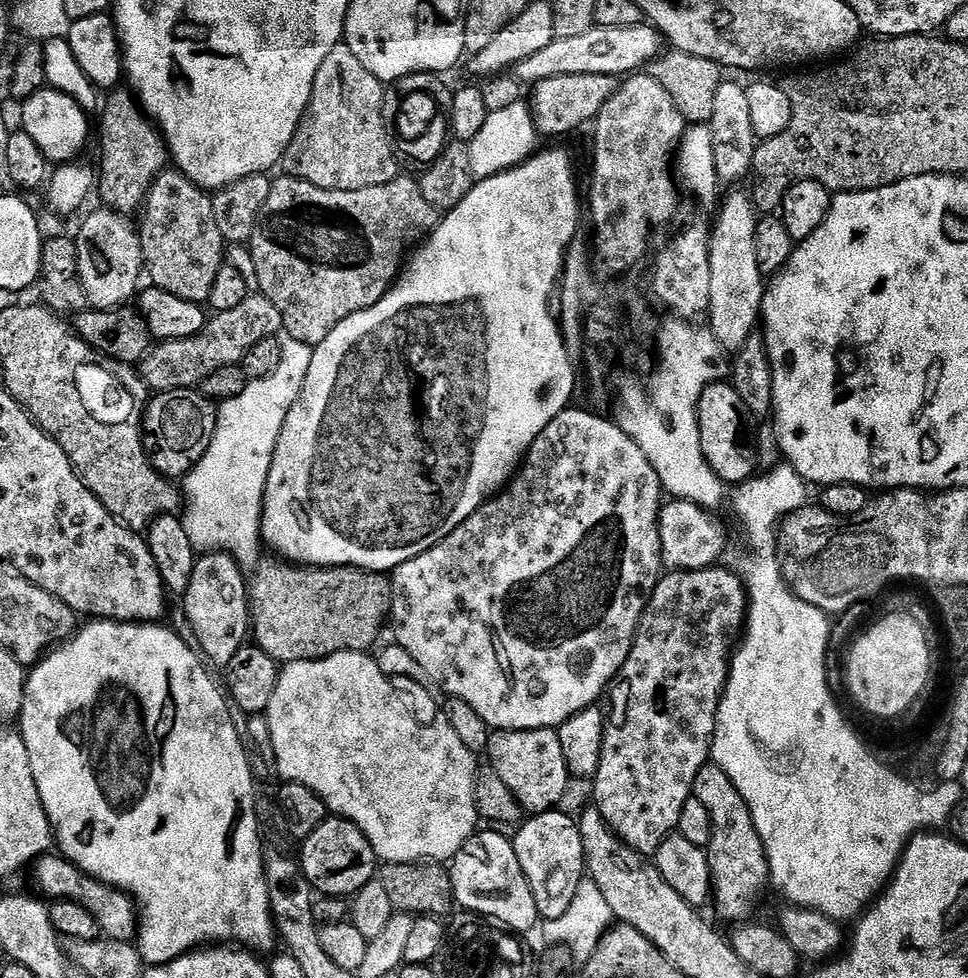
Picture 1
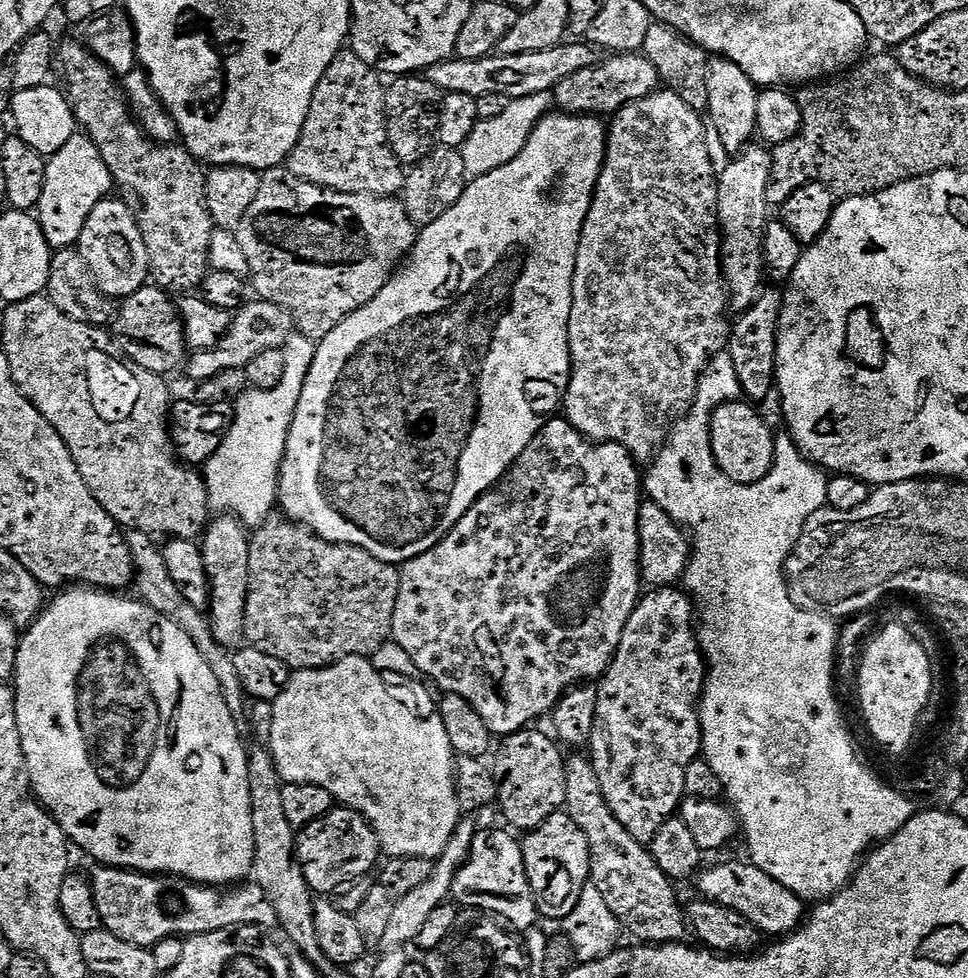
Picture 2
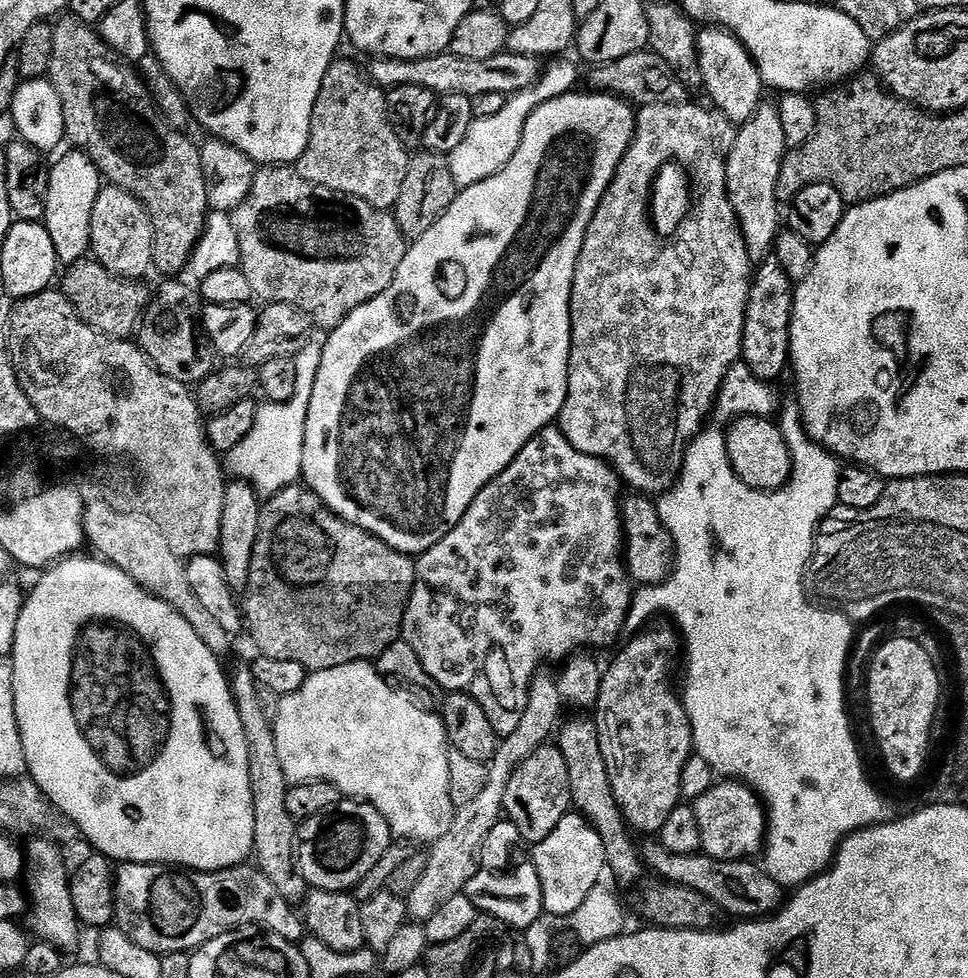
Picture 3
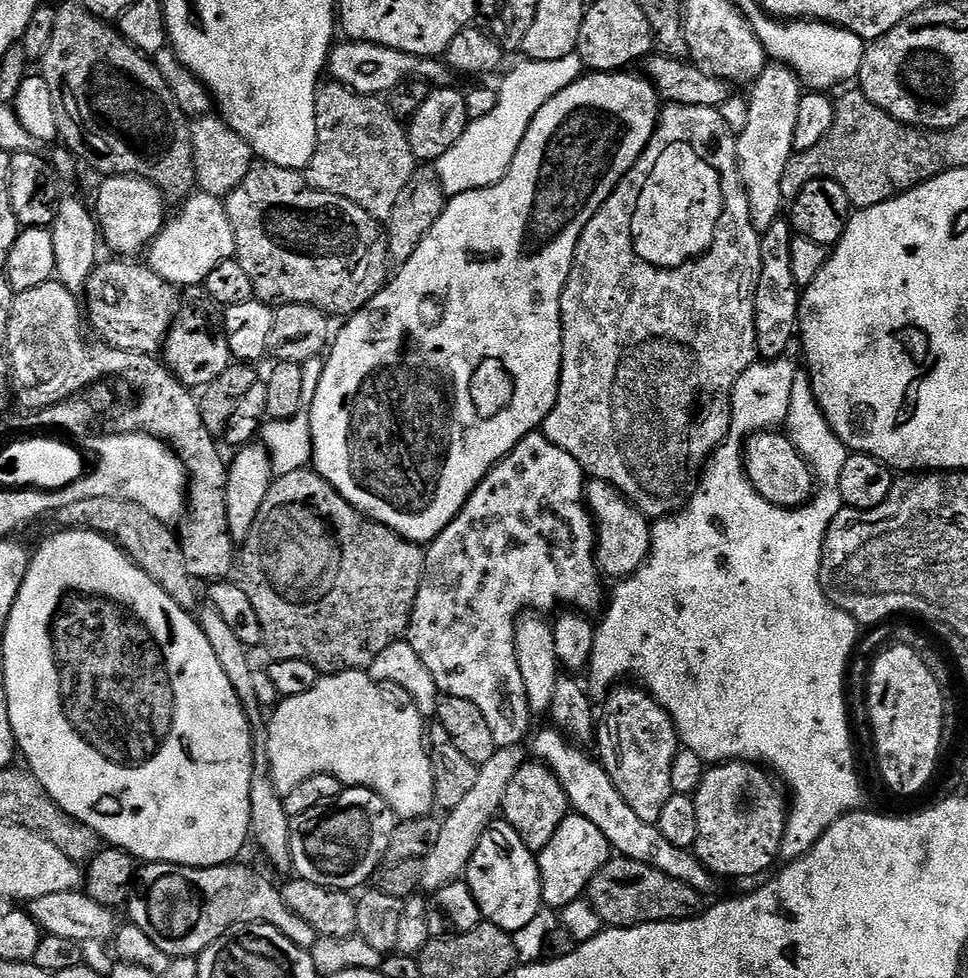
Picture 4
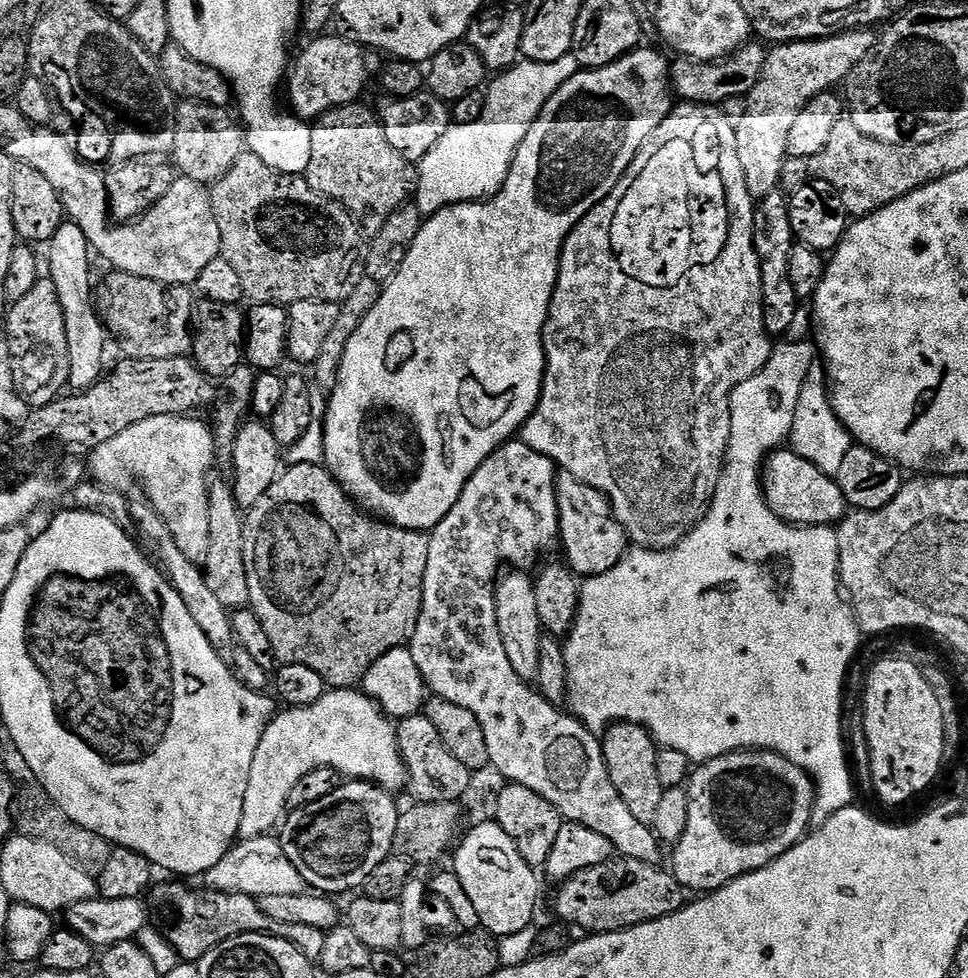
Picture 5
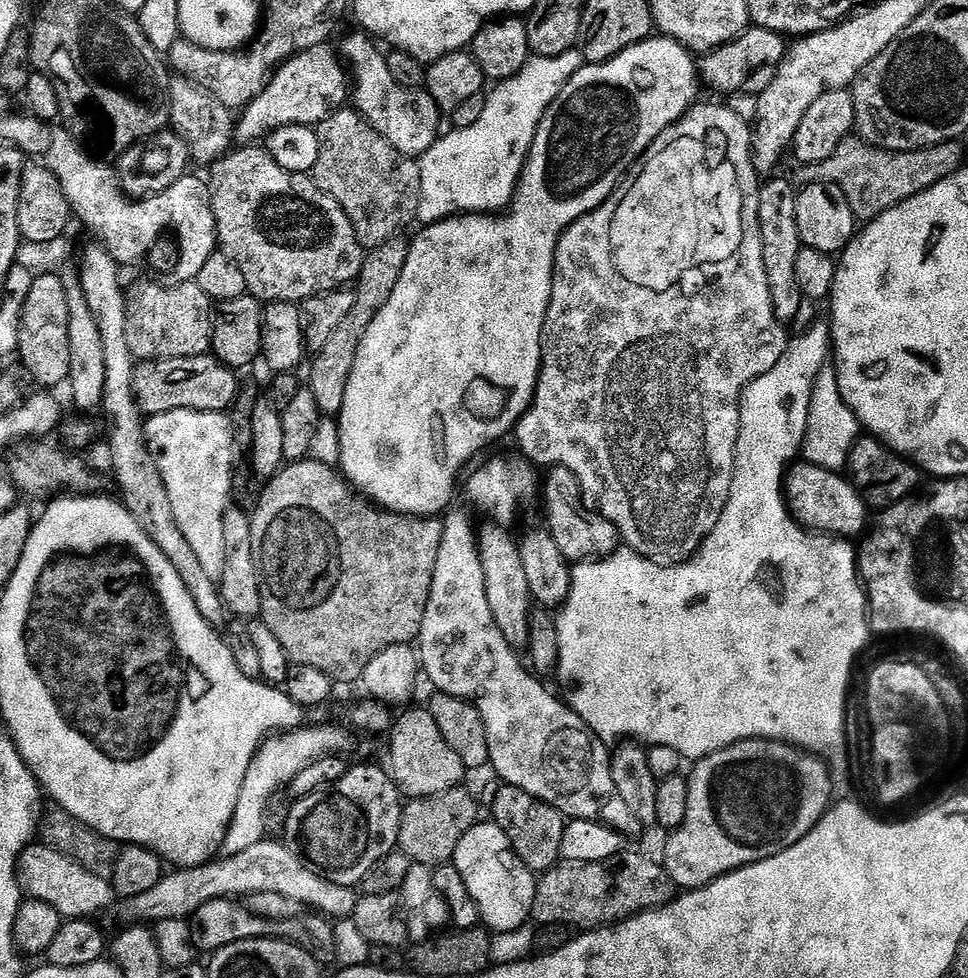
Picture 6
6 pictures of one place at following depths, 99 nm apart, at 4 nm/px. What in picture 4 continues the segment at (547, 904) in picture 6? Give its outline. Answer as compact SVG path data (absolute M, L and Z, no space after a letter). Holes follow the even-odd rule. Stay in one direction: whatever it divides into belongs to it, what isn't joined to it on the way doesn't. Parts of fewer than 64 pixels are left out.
M617 855L594 874L586 900L609 928L637 928L643 924L665 924L671 920L691 920L697 915L701 897L678 878L662 874L654 866Z

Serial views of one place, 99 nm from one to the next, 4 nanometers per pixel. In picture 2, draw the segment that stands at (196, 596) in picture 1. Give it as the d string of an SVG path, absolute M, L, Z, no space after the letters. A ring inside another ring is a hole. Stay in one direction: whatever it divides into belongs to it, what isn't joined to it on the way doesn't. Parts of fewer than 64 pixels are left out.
M222 514L216 519L209 523L199 541L210 593L206 616L217 643L223 648L232 650L244 640L244 619L248 597L248 575L250 574L250 536L235 516Z

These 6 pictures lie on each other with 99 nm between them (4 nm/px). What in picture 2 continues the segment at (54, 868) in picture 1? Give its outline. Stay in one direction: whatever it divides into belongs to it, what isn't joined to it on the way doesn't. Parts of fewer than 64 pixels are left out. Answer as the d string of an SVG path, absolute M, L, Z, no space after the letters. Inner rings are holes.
M96 866L90 875L94 902L98 908L103 931L112 932L122 942L130 942L139 948L155 949L157 944L171 941L171 936L187 938L207 932L227 932L247 926L252 930L277 927L278 913L268 895L255 882L244 882L239 886L207 886L167 874L133 872L127 868Z

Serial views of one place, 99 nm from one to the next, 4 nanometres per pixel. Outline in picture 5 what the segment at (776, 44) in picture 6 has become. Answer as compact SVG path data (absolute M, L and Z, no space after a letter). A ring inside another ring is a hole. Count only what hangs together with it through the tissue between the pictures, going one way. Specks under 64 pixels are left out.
M745 43L723 60L711 62L689 62L680 58L671 65L670 83L677 97L690 104L703 104L705 106L723 105L723 100L736 100L747 97L749 92L760 81L764 63L768 60L768 52L760 44Z

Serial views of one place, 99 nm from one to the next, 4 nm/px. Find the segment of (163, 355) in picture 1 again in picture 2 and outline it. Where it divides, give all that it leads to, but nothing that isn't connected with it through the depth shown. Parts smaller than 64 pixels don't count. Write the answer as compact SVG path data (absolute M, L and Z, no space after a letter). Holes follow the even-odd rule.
M249 299L236 309L228 325L228 332L213 348L193 351L187 357L188 376L192 382L199 382L206 378L214 378L214 374L222 374L222 370L245 368L250 362L250 358L256 358L258 354L262 354L262 350L284 348L293 335L292 316L287 310L273 304L271 300Z

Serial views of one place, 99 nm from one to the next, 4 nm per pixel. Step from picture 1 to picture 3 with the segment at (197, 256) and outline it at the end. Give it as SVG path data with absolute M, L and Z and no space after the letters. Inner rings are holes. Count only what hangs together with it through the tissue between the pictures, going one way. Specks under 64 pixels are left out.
M68 14L55 21L53 58L46 76L62 98L65 137L69 141L73 140L76 143L73 145L92 159L101 177L109 185L124 188L131 196L138 198L152 223L153 265L168 272L164 274L179 274L195 251L210 213L197 141L183 136L178 129L171 128L164 121L163 114L156 109L156 100L151 90L140 81L136 70L117 59L95 27L81 24L74 15Z

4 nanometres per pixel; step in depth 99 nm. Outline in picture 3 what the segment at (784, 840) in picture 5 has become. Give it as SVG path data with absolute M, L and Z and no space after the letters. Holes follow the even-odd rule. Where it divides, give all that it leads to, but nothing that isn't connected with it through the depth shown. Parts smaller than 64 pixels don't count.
M728 778L708 788L694 801L703 855L715 860L747 860L761 855L766 843L768 817L764 801L747 784Z

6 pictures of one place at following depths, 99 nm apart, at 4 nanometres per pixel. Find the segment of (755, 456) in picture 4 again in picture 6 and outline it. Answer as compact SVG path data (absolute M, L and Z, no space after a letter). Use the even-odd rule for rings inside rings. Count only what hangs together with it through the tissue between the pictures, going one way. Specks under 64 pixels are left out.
M807 462L793 463L786 473L784 495L788 502L789 512L805 528L817 534L853 538L852 536L858 535L864 527L865 529L869 527L869 505L861 489L847 475L839 471L832 471L822 465Z

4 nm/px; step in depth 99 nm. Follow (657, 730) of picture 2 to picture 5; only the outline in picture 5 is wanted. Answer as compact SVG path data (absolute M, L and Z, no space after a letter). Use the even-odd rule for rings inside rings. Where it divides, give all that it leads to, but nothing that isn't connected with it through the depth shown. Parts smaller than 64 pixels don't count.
M617 722L603 733L604 761L608 763L608 773L616 789L639 820L651 821L654 810L658 810L658 802L662 802L662 794L666 787L660 781L660 760L656 757L657 749L651 732L641 724Z

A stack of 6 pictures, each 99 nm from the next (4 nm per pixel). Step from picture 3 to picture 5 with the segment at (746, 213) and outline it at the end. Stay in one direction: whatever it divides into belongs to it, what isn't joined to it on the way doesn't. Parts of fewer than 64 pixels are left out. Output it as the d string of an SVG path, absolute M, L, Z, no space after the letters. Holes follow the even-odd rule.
M840 30L831 36L822 36L818 40L792 40L780 44L776 49L768 52L768 60L764 63L764 69L760 75L760 81L754 86L754 90L746 97L748 113L735 125L736 149L738 158L742 162L744 177L748 183L748 190L753 197L762 198L766 194L777 191L781 187L780 175L784 169L785 160L789 159L788 143L790 142L790 130L798 119L798 114L805 108L819 92L827 92L832 84L843 85L848 75L870 54L878 39L877 33L872 30Z

